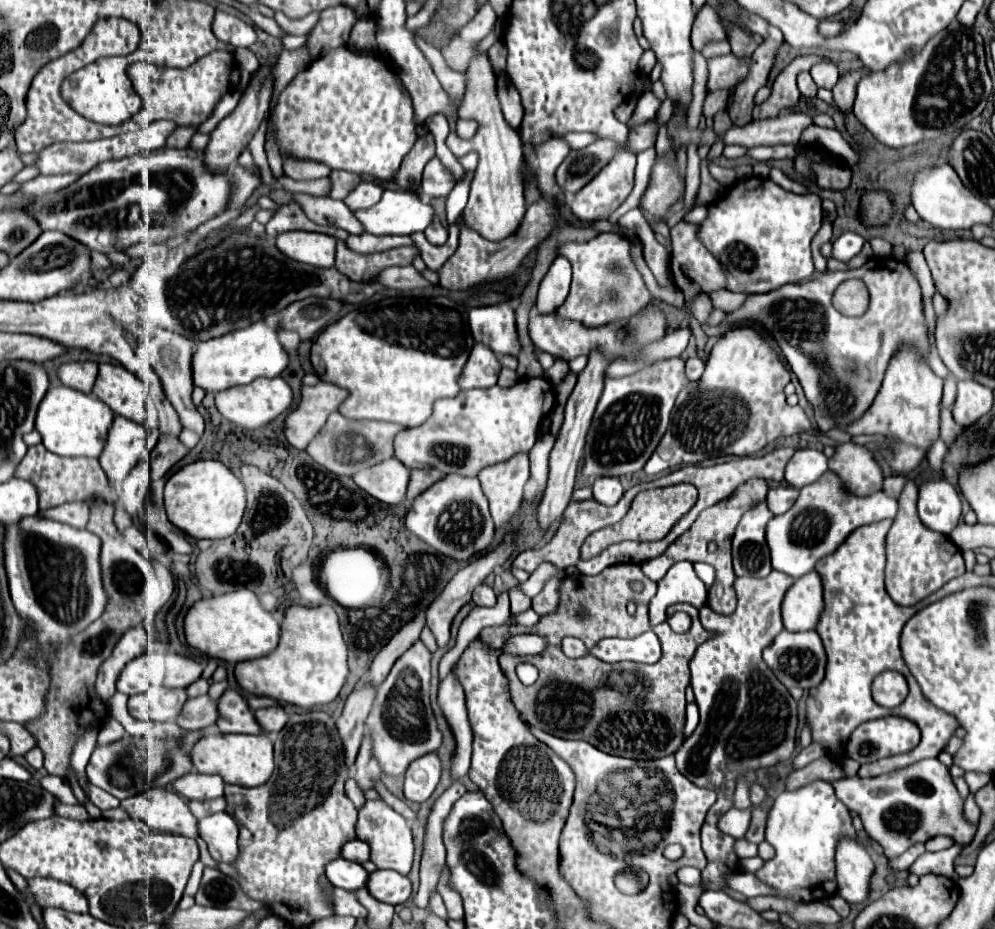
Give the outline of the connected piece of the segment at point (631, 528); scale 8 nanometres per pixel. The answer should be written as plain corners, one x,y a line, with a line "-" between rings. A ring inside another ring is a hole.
677,484
677,486
667,486
667,488
653,488
653,490
643,490
635,496
629,512
619,520
615,526
607,526
599,532
593,532
581,546
581,556
583,560
597,556
603,552
607,546
623,540
659,540
663,538
671,526
695,504
697,500
697,490
691,484

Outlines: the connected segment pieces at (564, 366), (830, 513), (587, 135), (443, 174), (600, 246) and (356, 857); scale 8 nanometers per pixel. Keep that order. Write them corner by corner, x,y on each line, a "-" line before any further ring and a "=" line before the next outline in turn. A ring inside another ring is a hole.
555,358
553,366
549,370
545,370
545,378
551,380
551,384
563,382
567,378
567,374
569,374
569,364
563,358
=
825,472
817,482
799,490
799,500
781,516
769,520
765,528
765,540
771,550
771,564
775,570
793,578
801,578
811,572
823,556
835,552
839,544
859,526
879,522
883,518
895,518
897,500
889,498
883,490
871,496
849,496
837,474
=
571,132
571,134
563,136
563,138
571,144
573,150
579,150
579,148
585,148
587,144
595,142
597,140
597,134
593,134
593,132
=
433,158
423,170
423,180
421,180
423,196
429,196
429,198
443,196
445,198
453,186
455,186
455,178
451,176
451,172
445,170
439,158
=
599,234
589,242
583,244
563,244
559,250
563,256
569,258
573,266
573,282
571,282
571,292
567,300
555,310
559,318
575,320
581,322
583,326
597,328
607,322
613,322
619,318
621,308
627,310
627,316
635,314
635,310
643,308
649,304
653,298
651,292
647,290
641,272
637,270
633,256
631,256
631,240
621,234
-
613,264
619,264
623,270
623,278
611,270
=
355,838
355,840
349,840
349,842
343,844
343,848
341,848
341,858
363,864
363,862
369,860
369,846
367,846
365,842
357,840
357,838

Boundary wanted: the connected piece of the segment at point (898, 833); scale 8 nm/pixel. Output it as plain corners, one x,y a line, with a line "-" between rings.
937,758
919,760
873,778
841,778
833,782
833,788
837,798
861,816
867,834
885,848
887,858
897,858
909,846
927,842
937,834
945,834
955,844
967,846
977,832
977,824
971,824
963,816
963,798
951,780
949,768

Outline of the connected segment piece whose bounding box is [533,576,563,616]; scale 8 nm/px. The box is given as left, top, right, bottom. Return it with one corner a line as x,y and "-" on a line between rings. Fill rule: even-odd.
559,576
559,580
555,580
555,582
547,582
545,588
543,588
543,592
533,598
533,610
535,610
539,616
551,614
551,612
557,610
561,580
563,580
563,576

